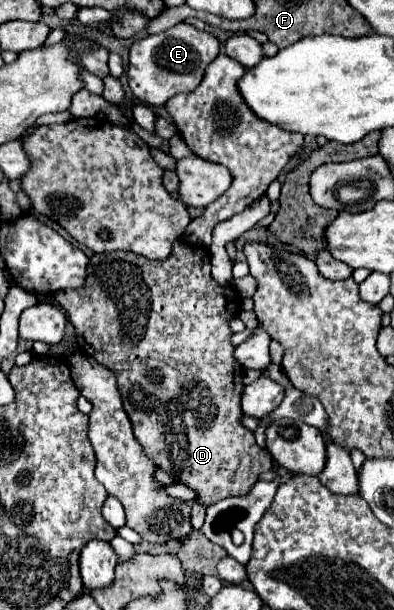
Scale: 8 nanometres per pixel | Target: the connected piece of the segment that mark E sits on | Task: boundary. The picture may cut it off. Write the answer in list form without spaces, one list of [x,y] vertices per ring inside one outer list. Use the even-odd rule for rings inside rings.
[[[178,23],[162,33],[148,35],[130,47],[128,81],[132,93],[148,107],[164,107],[178,93],[192,91],[200,85],[206,67],[220,53],[220,41],[188,23]]]

